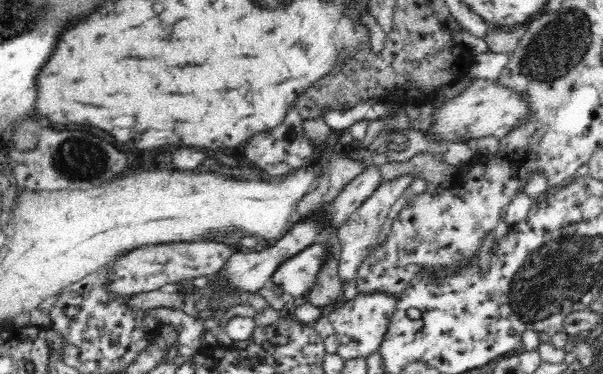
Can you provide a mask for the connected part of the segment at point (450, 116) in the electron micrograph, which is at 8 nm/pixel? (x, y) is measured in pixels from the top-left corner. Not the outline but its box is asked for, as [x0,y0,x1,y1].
[430,79,530,143]

